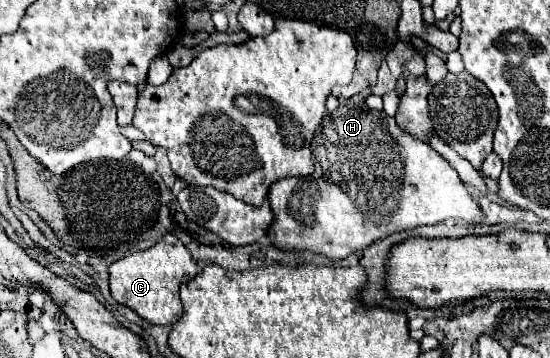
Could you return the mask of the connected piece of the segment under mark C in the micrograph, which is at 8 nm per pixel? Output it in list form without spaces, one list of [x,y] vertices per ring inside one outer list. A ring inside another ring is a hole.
[[[167,234],[161,242],[145,252],[125,256],[109,266],[109,288],[111,296],[135,310],[143,320],[161,326],[173,326],[183,316],[183,306],[179,300],[179,286],[193,280],[197,274],[197,262],[191,258],[189,250],[173,234]]]

